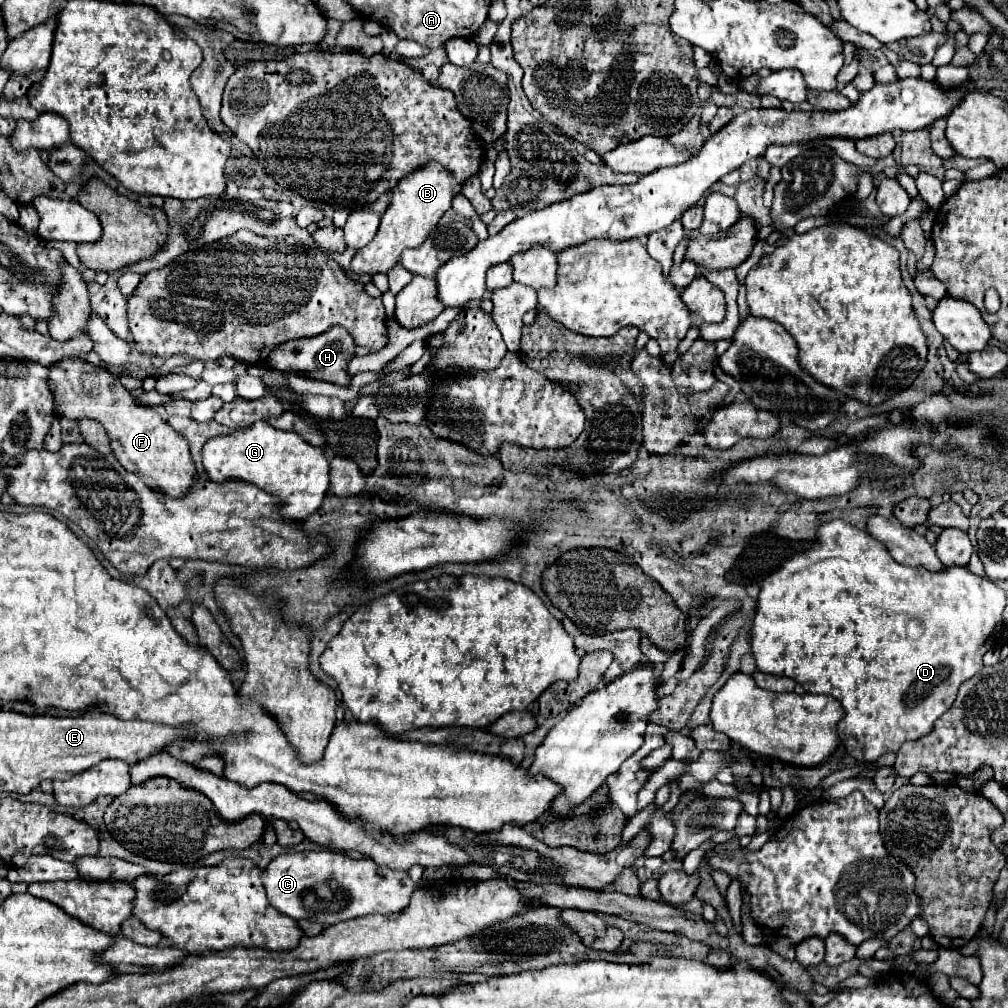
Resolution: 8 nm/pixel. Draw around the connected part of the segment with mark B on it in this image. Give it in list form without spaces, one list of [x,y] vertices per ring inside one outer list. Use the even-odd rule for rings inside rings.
[[[426,163],[418,171],[404,177],[392,189],[392,201],[386,213],[382,215],[376,237],[366,247],[356,251],[350,263],[350,271],[356,277],[360,275],[372,277],[376,273],[388,273],[388,269],[392,269],[400,261],[400,255],[404,249],[422,245],[422,241],[426,241],[426,237],[430,235],[430,229],[434,229],[440,217],[450,209],[450,201],[456,193],[460,193],[460,189],[462,189],[460,183],[456,183],[456,179],[450,173],[446,173],[446,169],[438,163]]]

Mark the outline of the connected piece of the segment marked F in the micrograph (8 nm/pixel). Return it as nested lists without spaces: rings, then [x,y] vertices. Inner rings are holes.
[[[62,359],[48,367],[48,387],[54,397],[54,415],[71,420],[94,419],[94,421],[98,421],[110,437],[110,445],[112,445],[116,459],[122,463],[122,467],[128,473],[138,475],[148,487],[168,493],[172,497],[180,497],[186,493],[186,489],[190,489],[196,469],[194,469],[186,439],[182,435],[178,435],[154,409],[136,405],[130,391],[116,379],[114,373],[110,373],[104,367],[94,367],[86,361]]]

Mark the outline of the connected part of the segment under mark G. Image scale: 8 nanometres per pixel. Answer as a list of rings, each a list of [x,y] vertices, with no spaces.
[[[256,421],[246,429],[212,437],[202,447],[202,463],[212,481],[237,479],[260,487],[280,499],[278,513],[284,519],[302,521],[314,513],[328,491],[328,459],[320,447],[308,445],[298,433],[278,431],[266,421]]]

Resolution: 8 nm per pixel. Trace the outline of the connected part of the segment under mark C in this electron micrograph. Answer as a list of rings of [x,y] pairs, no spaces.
[[[340,851],[282,853],[270,861],[260,879],[272,907],[294,921],[308,919],[326,927],[372,913],[400,913],[416,889],[406,871],[394,871],[370,859],[350,859]]]

